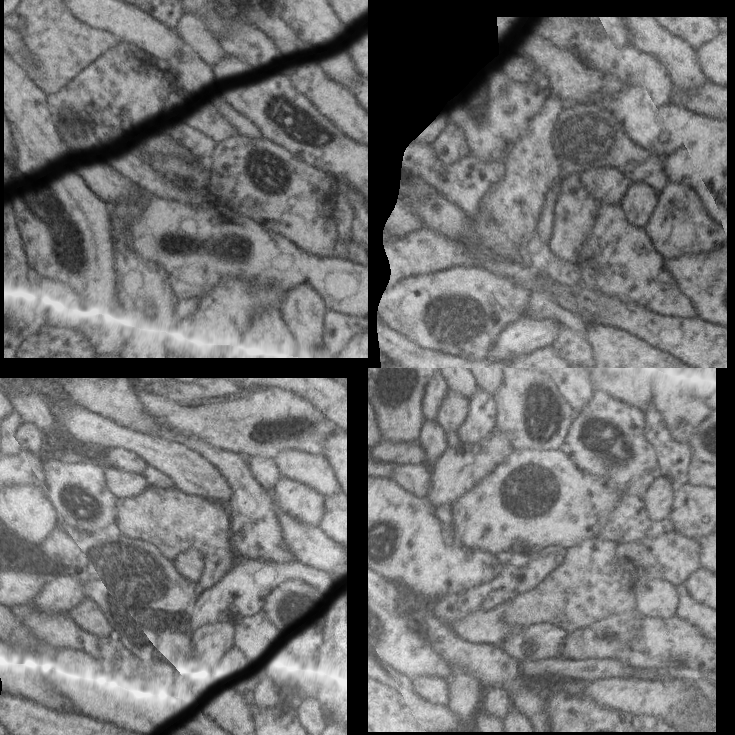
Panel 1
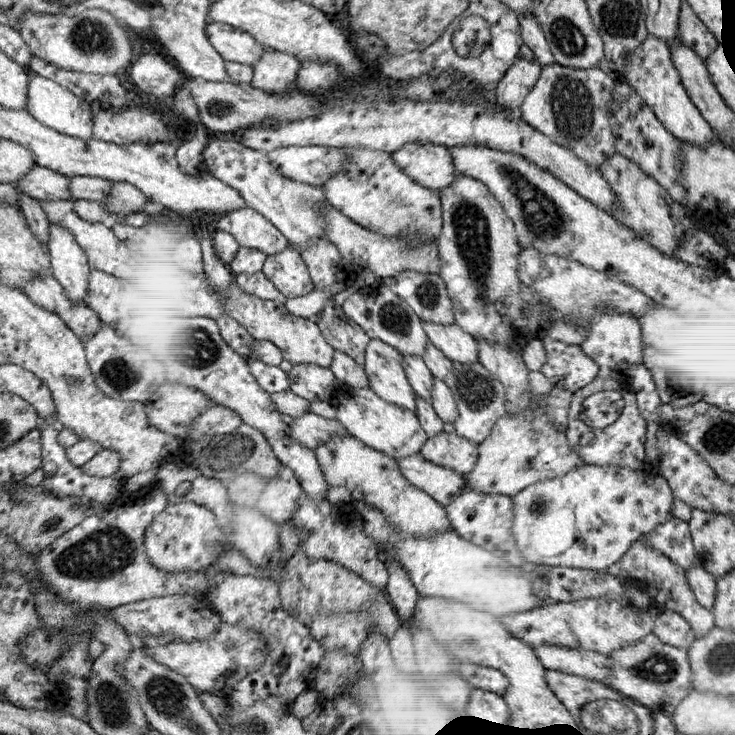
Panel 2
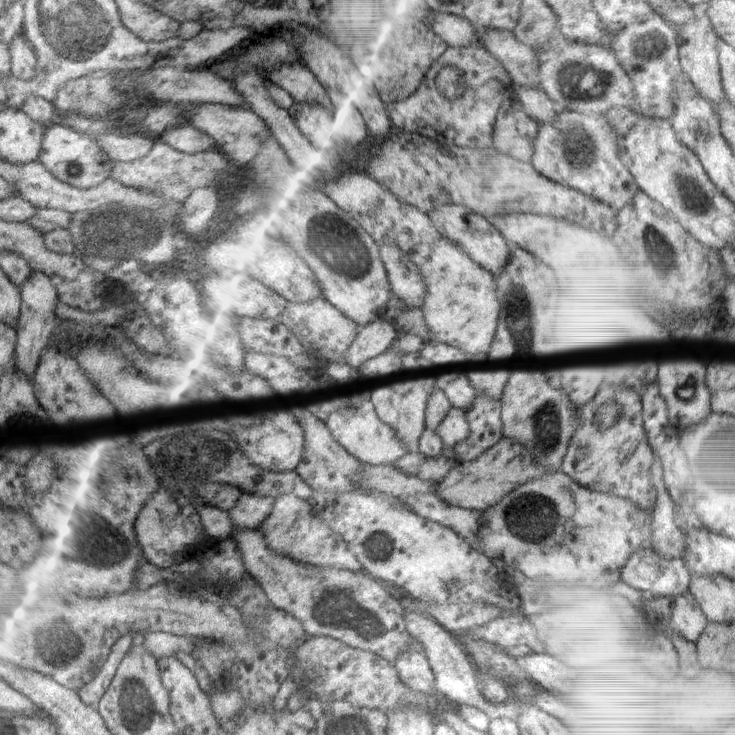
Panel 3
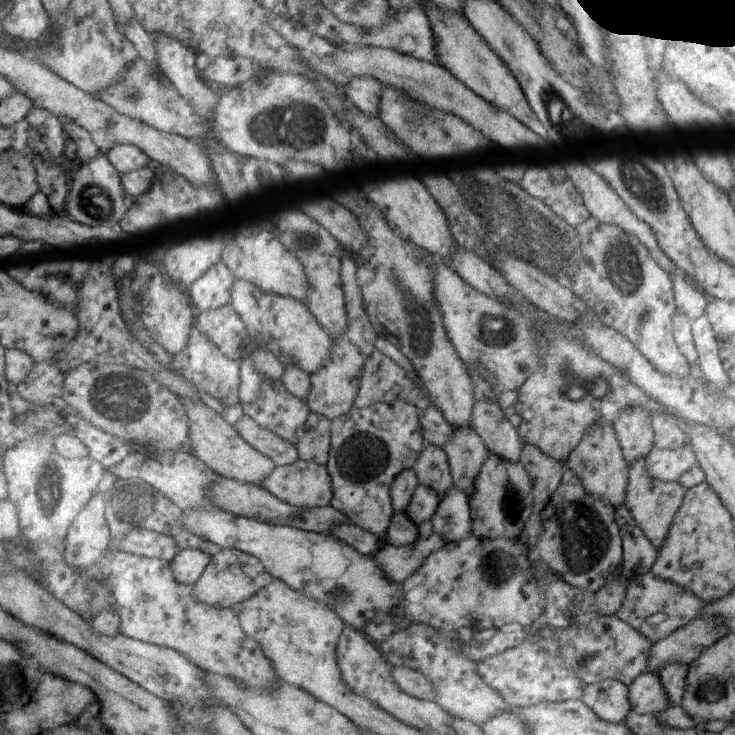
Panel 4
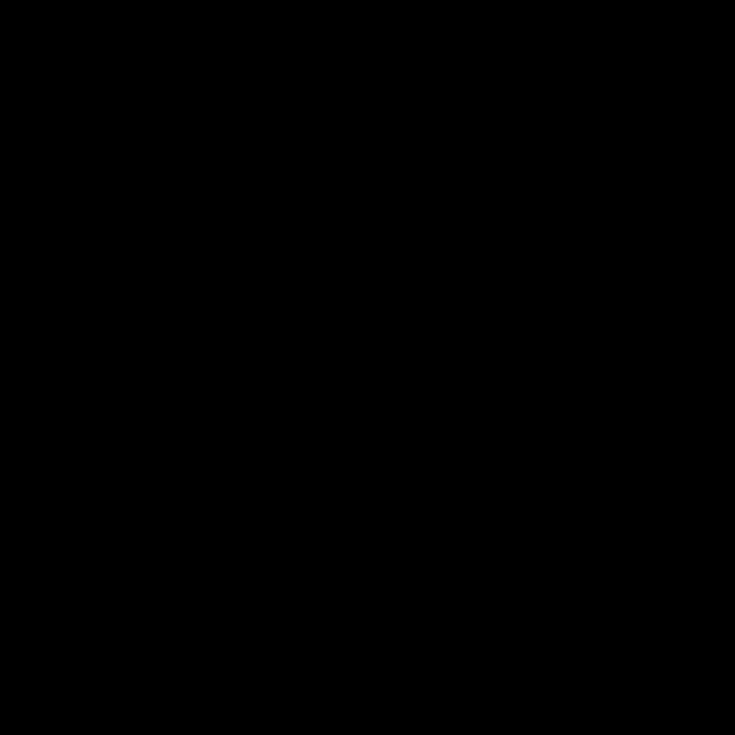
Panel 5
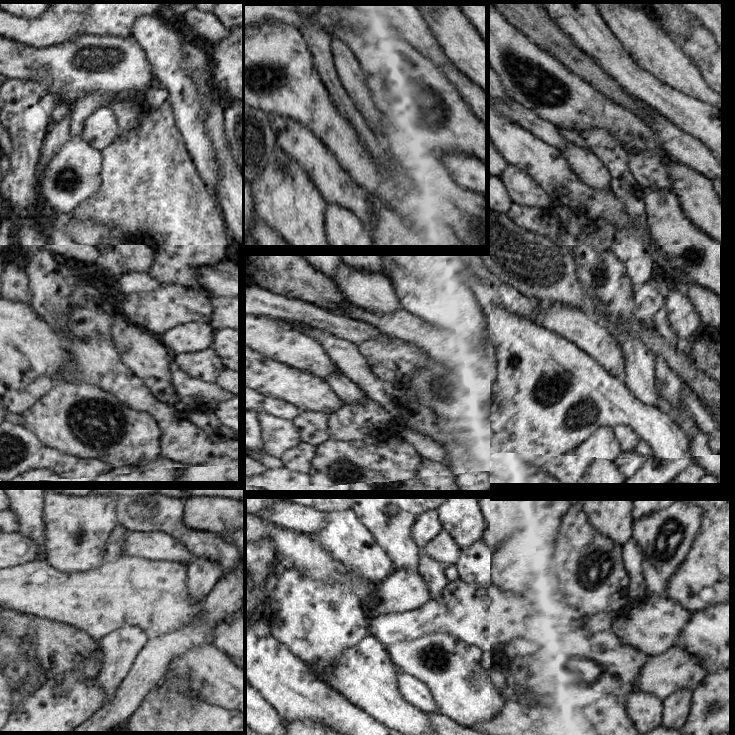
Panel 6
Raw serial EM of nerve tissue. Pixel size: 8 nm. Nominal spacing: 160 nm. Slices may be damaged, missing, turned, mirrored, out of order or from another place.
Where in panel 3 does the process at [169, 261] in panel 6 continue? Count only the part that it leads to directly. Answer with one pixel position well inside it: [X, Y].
[176, 177]

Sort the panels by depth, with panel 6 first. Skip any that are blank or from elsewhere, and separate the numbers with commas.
6, 4, 1, 3, 2

